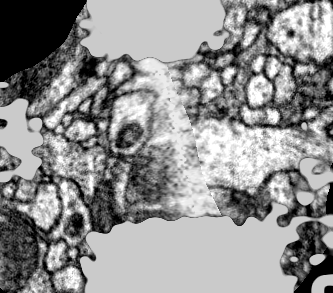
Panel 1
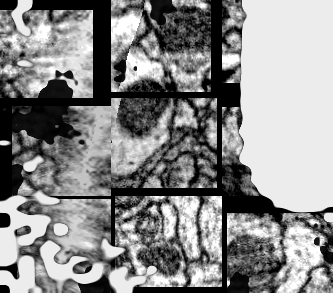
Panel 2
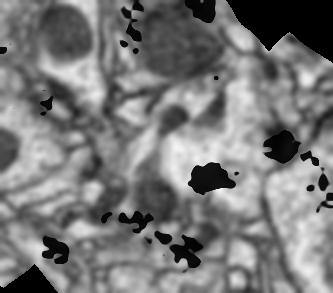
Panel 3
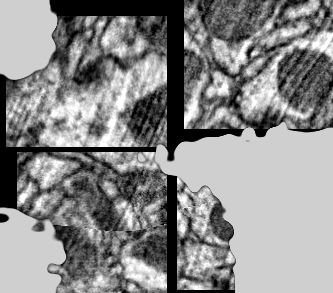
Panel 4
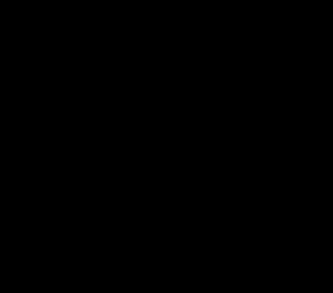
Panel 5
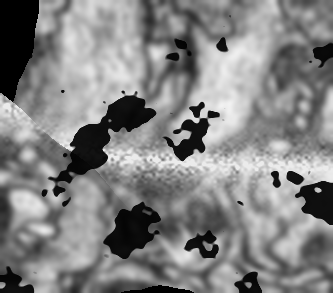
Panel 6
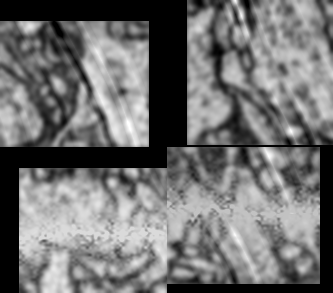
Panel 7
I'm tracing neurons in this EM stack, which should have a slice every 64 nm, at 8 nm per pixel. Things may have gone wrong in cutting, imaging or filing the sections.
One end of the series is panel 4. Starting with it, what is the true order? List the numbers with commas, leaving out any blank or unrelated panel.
4, 2, 3, 7, 6, 1

